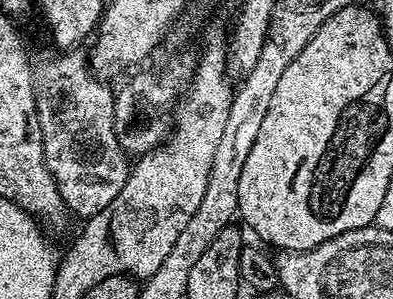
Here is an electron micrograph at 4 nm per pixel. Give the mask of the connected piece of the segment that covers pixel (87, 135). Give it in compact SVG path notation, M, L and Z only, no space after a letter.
M72 49L67 53L56 53L53 59L48 59L45 63L36 63L34 67L34 74L32 76L32 84L34 85L34 93L36 94L36 112L38 113L38 121L42 129L42 141L44 142L44 160L48 166L48 171L54 177L54 181L58 185L58 193L62 193L62 201L68 206L69 212L73 216L81 215L87 217L89 215L96 215L102 209L106 209L106 205L110 205L110 201L114 201L114 197L118 197L118 193L122 193L122 185L126 185L128 180L128 173L130 170L130 159L123 148L120 147L118 137L115 136L115 99L113 88L107 87L109 85L103 78L97 77L87 58L84 59L79 55L79 50Z

